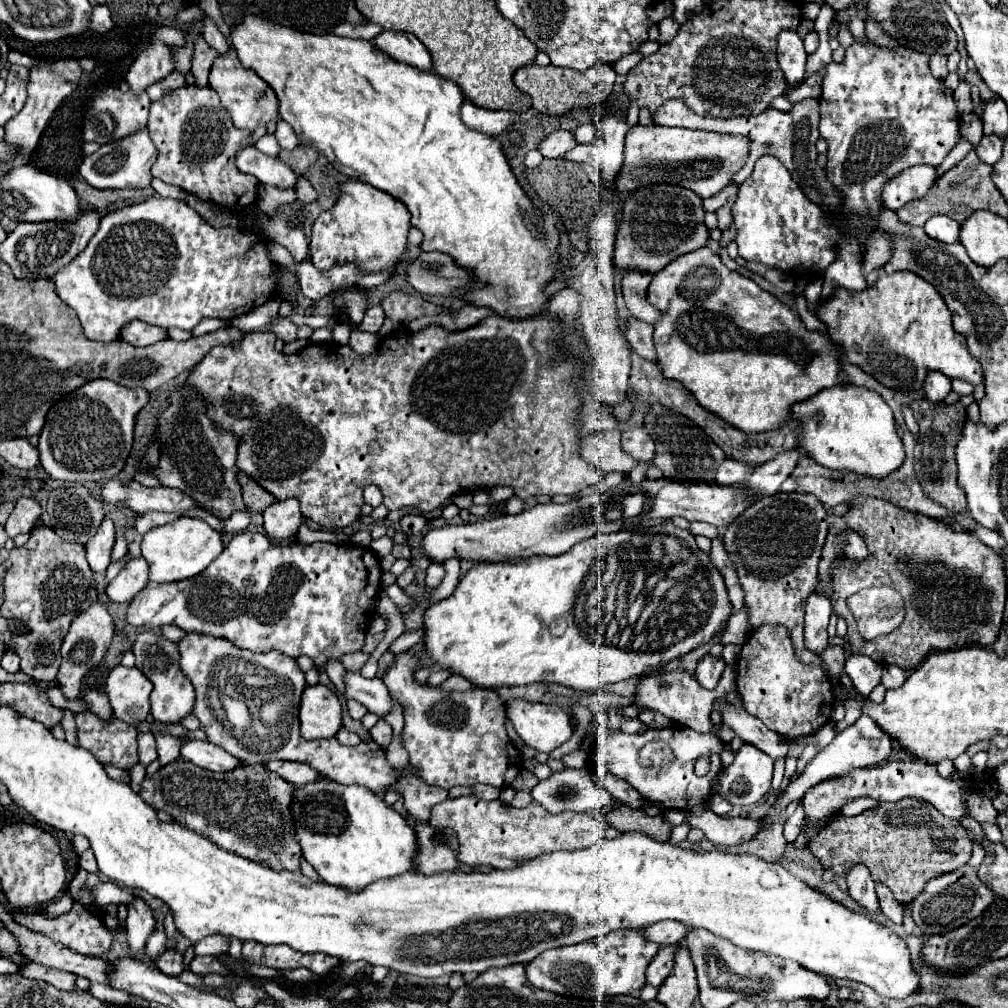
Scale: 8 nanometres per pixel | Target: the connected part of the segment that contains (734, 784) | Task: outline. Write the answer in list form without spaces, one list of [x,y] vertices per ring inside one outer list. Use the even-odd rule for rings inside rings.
[[[743,744],[731,766],[723,768],[715,778],[713,792],[733,806],[749,806],[759,802],[771,790],[773,764],[763,752]]]

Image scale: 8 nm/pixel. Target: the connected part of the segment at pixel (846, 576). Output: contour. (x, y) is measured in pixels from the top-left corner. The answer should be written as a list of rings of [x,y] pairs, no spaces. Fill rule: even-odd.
[[[857,496],[849,502],[845,522],[867,544],[867,558],[861,564],[841,564],[833,568],[833,614],[847,622],[847,642],[853,654],[871,656],[879,664],[917,668],[927,654],[953,650],[957,646],[993,646],[1003,620],[1007,598],[1003,562],[995,550],[985,546],[977,536],[955,532],[949,524],[919,512],[899,508],[887,500]],[[957,582],[959,588],[957,588]],[[891,586],[903,596],[905,618],[891,634],[865,640],[861,638],[855,618],[845,600],[861,588]],[[959,624],[959,632],[957,632]]]

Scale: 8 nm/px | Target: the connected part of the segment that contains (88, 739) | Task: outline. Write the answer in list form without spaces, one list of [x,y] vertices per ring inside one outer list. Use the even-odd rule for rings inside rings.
[[[91,712],[75,714],[79,746],[93,752],[101,764],[113,764],[121,770],[133,768],[137,760],[137,728],[121,720],[103,722]]]

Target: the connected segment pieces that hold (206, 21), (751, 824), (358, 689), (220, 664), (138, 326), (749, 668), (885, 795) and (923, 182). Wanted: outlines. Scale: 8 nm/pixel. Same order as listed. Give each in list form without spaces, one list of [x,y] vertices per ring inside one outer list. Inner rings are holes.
[[[203,16],[199,22],[201,22],[201,26],[203,26],[203,36],[205,36],[205,40],[207,40],[219,54],[227,52],[227,50],[229,50],[229,44],[227,44],[225,36],[219,32],[215,20],[209,18],[209,16]]]
[[[707,806],[693,810],[699,810],[699,814],[689,814],[687,822],[691,824],[691,828],[703,830],[707,840],[711,840],[715,846],[743,844],[761,830],[761,818],[751,818],[751,816],[721,818],[715,812],[711,812]]]
[[[345,670],[343,684],[345,684],[345,696],[363,704],[367,712],[383,718],[393,710],[393,700],[387,692],[387,686],[383,686],[379,678],[367,680],[359,676],[359,672]]]
[[[187,634],[179,642],[181,668],[195,686],[193,714],[213,742],[239,758],[245,764],[259,764],[269,760],[305,762],[321,776],[341,782],[371,788],[375,794],[385,792],[399,780],[399,772],[385,758],[385,750],[375,742],[361,742],[357,746],[343,746],[335,738],[323,742],[307,742],[299,732],[299,702],[305,688],[305,674],[299,670],[295,658],[271,650],[265,654],[243,652],[223,638]]]
[[[131,322],[127,324],[127,328],[123,328],[123,340],[135,346],[147,346],[147,344],[155,344],[159,340],[167,340],[167,330],[147,324],[147,322]]]
[[[761,624],[755,628],[743,644],[737,664],[737,692],[743,698],[745,710],[751,716],[757,716],[767,728],[785,738],[799,738],[815,734],[823,724],[829,722],[835,702],[831,682],[819,666],[809,666],[795,658],[791,636],[783,624]]]
[[[893,760],[885,762],[883,766],[865,768],[865,770],[853,770],[847,776],[837,776],[823,780],[815,784],[801,800],[801,806],[805,810],[805,818],[811,822],[827,820],[829,816],[835,816],[847,802],[859,798],[859,796],[871,796],[877,802],[897,802],[907,796],[915,796],[921,800],[931,802],[943,816],[959,820],[965,814],[965,798],[963,790],[959,788],[959,782],[945,780],[937,774],[937,764],[931,764],[929,760]]]
[[[911,166],[891,178],[881,190],[881,202],[885,208],[897,210],[903,204],[925,196],[925,192],[935,184],[935,168],[931,166]]]

